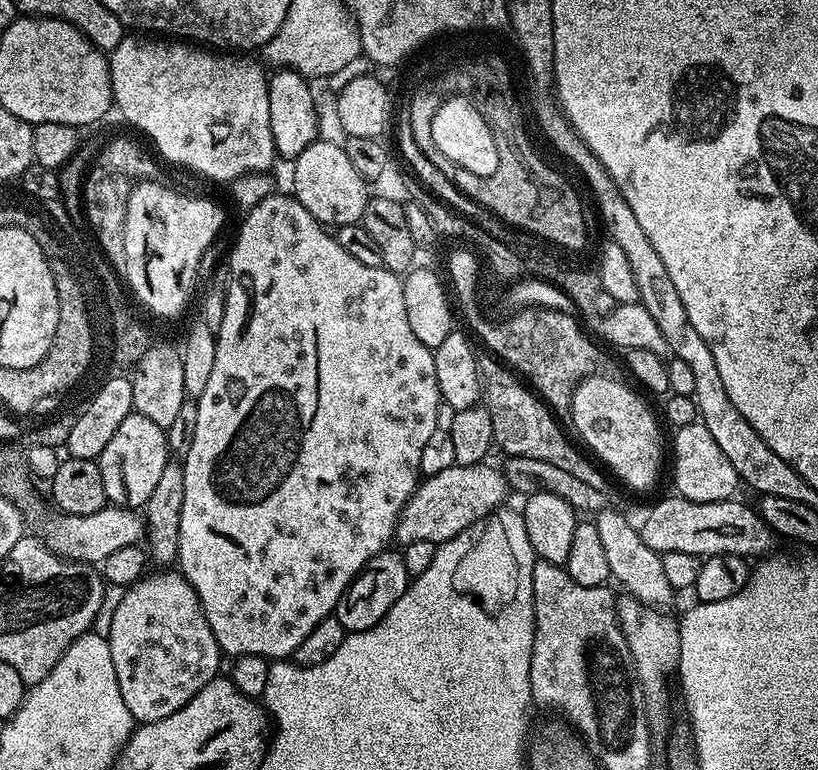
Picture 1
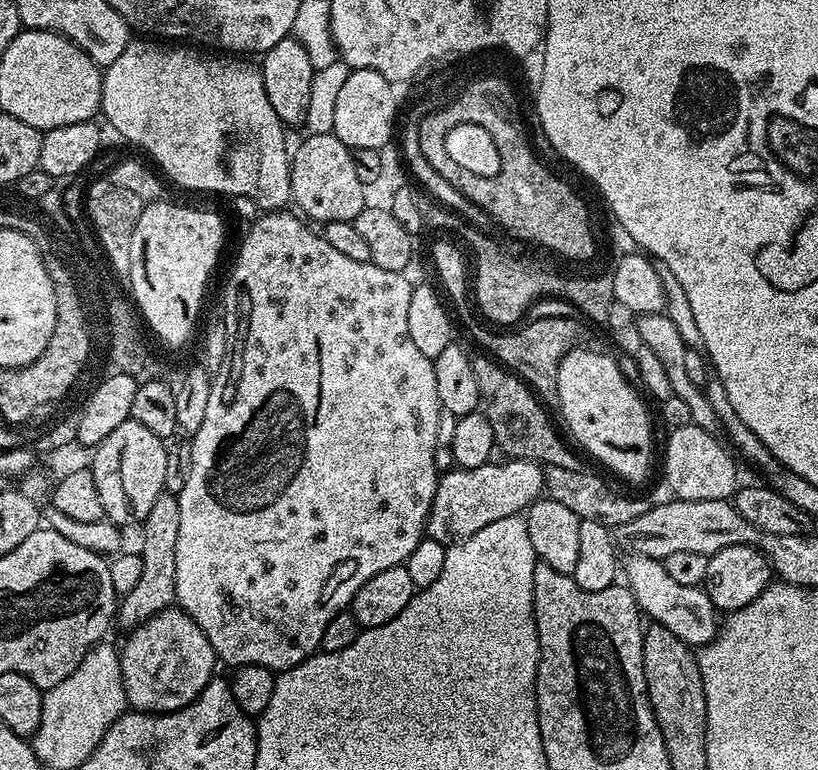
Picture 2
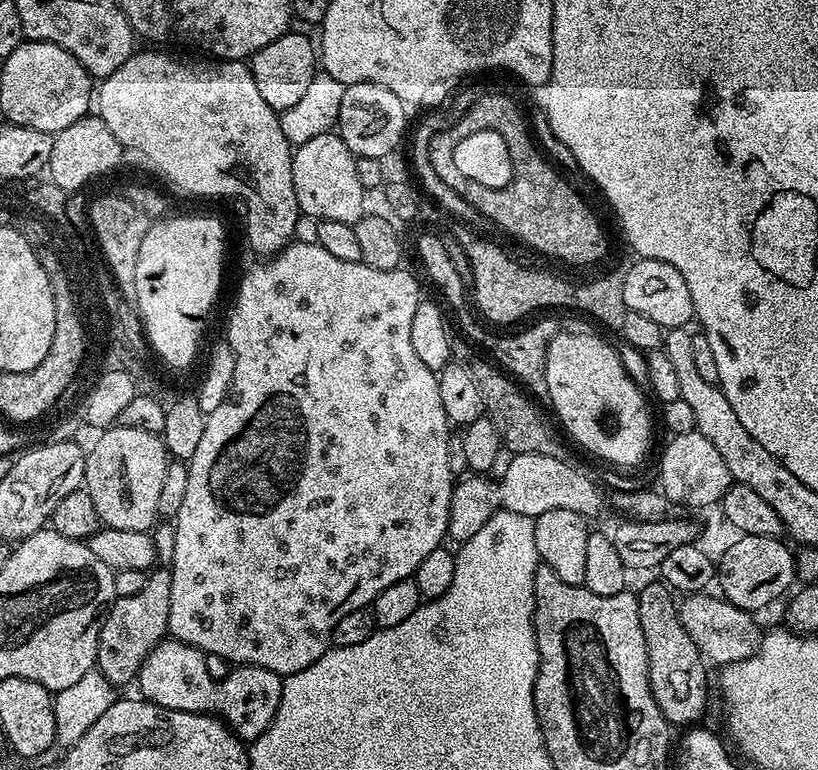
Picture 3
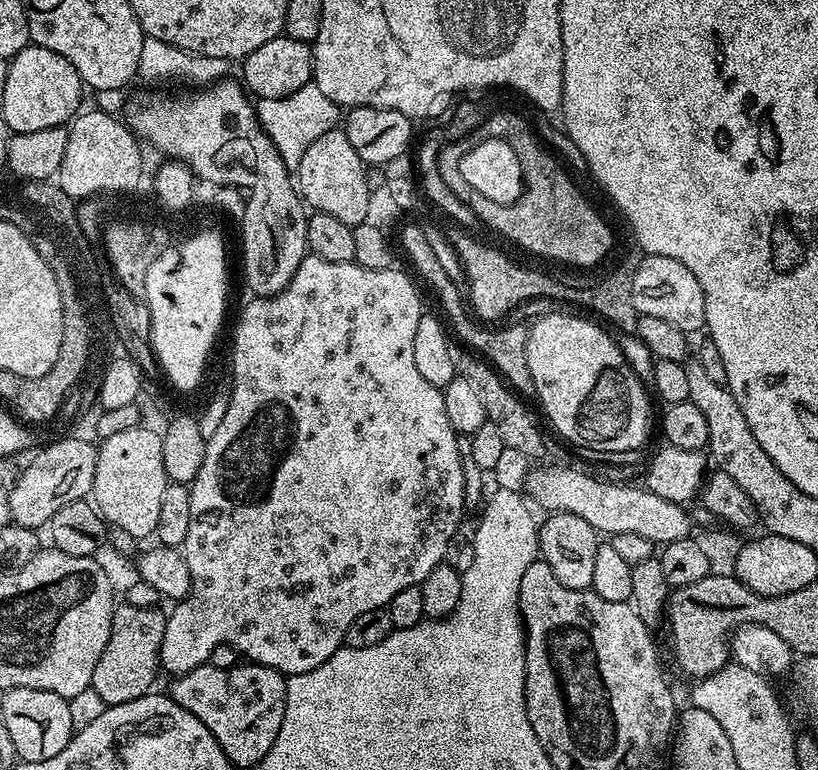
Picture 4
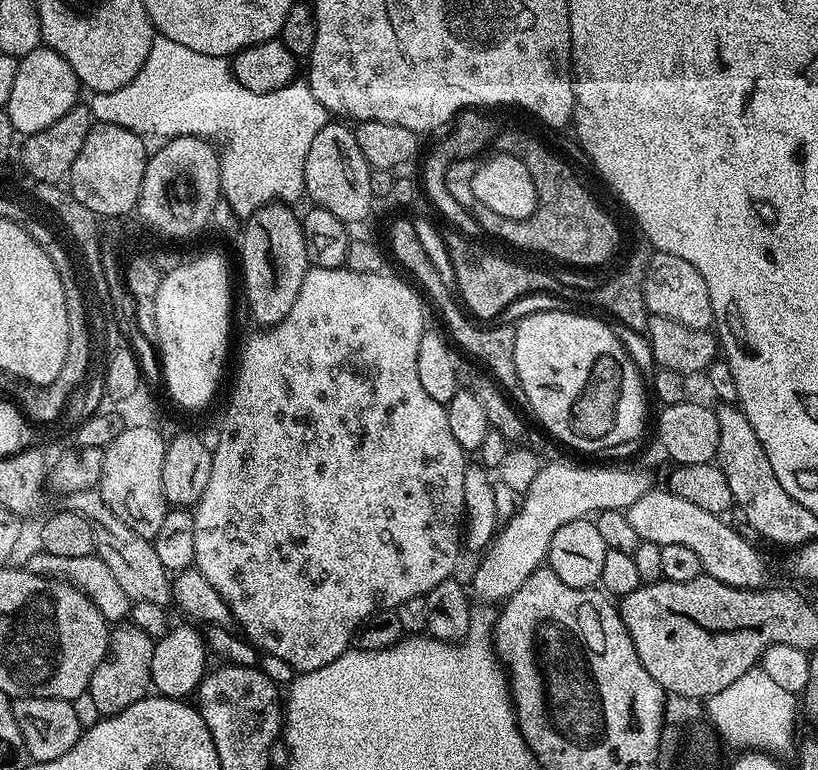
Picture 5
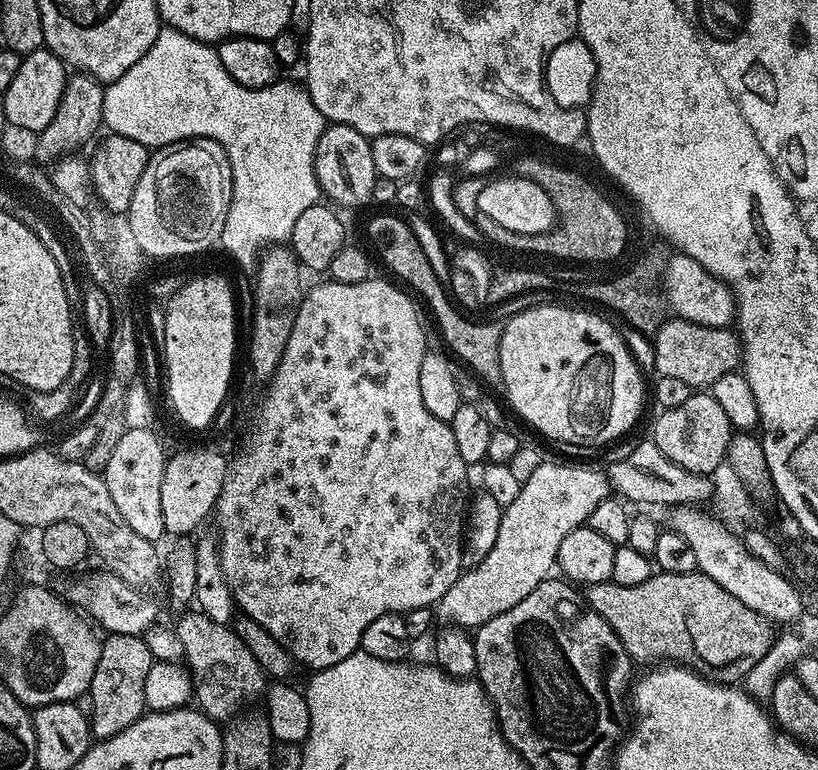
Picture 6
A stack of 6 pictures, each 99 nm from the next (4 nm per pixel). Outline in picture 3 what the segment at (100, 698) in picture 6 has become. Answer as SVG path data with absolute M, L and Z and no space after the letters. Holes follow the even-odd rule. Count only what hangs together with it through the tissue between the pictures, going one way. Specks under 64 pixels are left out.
M156 566L147 573L144 587L136 594L117 597L113 601L104 619L102 630L99 632L98 654L96 655L97 669L114 686L129 684L135 679L142 662L154 646L167 637L170 616L170 582L172 573L167 567Z

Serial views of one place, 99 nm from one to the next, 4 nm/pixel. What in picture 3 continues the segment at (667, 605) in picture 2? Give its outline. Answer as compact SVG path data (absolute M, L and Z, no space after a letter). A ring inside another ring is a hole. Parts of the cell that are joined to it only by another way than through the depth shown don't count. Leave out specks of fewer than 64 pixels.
M687 593L679 601L678 618L684 630L690 634L702 656L711 663L714 661L716 665L723 666L748 659L756 652L762 635L761 628L759 629L755 622L756 618L723 597L709 594Z

